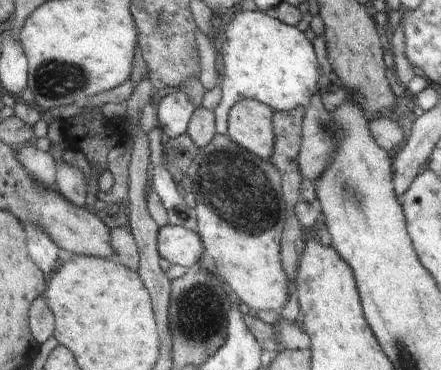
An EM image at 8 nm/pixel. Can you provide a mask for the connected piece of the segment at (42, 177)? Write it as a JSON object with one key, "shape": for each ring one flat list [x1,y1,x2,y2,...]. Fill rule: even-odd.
{"shape":[[34,142,26,146,20,146,16,150,18,159,34,175,34,179,46,187,46,191,61,193,57,185,56,161,52,153,38,149]]}

